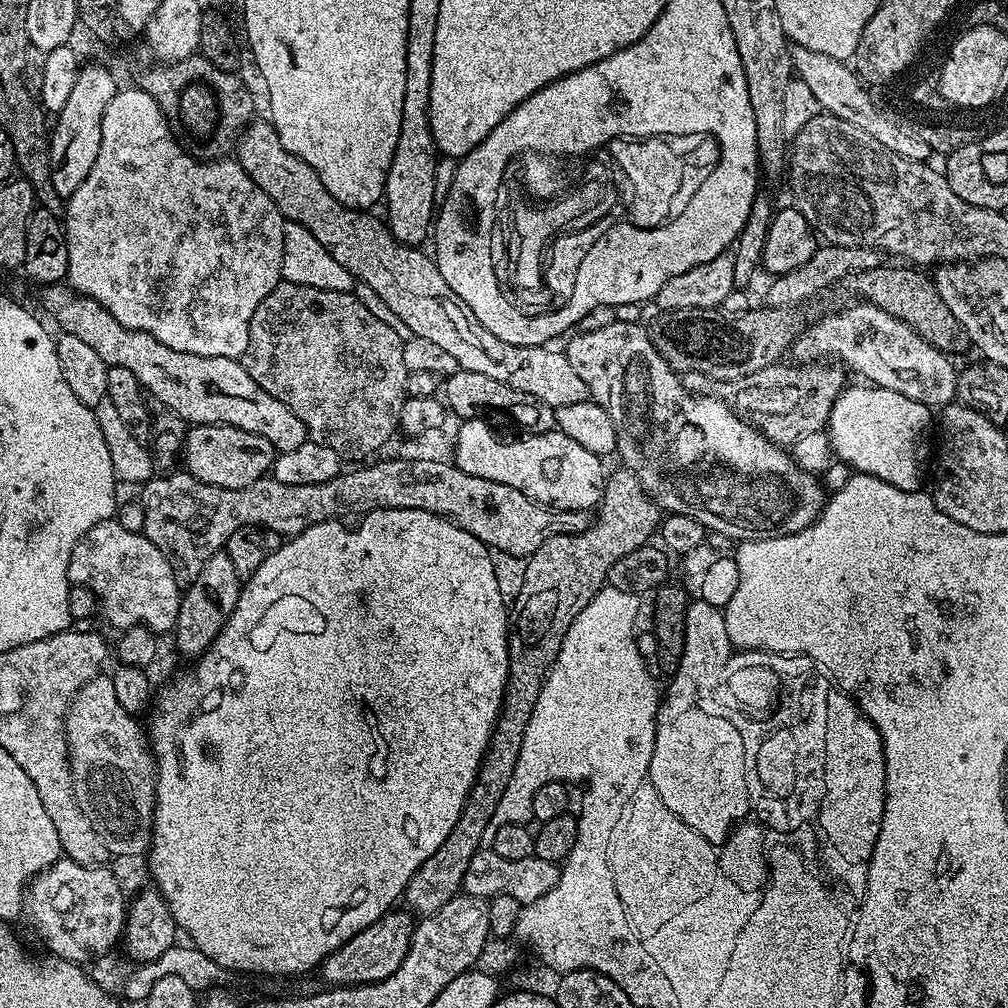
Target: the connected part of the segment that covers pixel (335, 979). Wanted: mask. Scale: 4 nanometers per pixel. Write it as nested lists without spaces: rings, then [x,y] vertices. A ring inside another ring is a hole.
[[[389,910],[385,916],[378,918],[378,922],[354,934],[354,938],[338,946],[338,950],[334,950],[325,958],[318,968],[319,974],[324,975],[325,985],[376,984],[379,980],[390,978],[390,974],[394,974],[398,966],[402,966],[402,958],[406,958],[408,946],[412,941],[414,920],[407,911],[404,911],[405,913],[396,911]]]

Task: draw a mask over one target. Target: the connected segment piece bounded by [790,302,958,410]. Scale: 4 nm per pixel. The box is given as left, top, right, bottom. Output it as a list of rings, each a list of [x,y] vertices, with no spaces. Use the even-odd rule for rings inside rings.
[[[856,303],[860,304],[818,317],[797,335],[791,355],[800,362],[839,362],[849,373],[865,376],[869,385],[906,394],[906,398],[914,398],[914,402],[922,402],[933,410],[953,403],[958,368],[948,361],[949,353],[939,352],[909,324],[894,318],[894,314],[886,314],[876,304]]]

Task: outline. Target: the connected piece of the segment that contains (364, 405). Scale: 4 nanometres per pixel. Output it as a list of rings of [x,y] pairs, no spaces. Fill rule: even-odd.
[[[281,282],[276,285],[274,290],[270,290],[270,294],[266,294],[266,298],[262,298],[258,310],[254,310],[254,318],[248,327],[248,345],[244,351],[242,363],[250,374],[250,378],[254,378],[254,382],[258,382],[258,386],[262,386],[262,390],[266,390],[266,394],[274,394],[274,398],[278,398],[278,402],[282,402],[282,406],[286,406],[291,412],[298,414],[298,418],[306,426],[308,439],[313,440],[315,444],[330,446],[340,457],[348,458],[348,456],[368,456],[371,452],[378,451],[392,435],[397,435],[402,406],[406,399],[406,378],[409,373],[406,362],[402,362],[403,349],[402,337],[394,334],[394,330],[390,330],[390,326],[386,326],[386,322],[382,322],[382,318],[370,314],[370,310],[366,310],[366,306],[362,306],[362,302],[352,292],[322,290],[314,286]]]

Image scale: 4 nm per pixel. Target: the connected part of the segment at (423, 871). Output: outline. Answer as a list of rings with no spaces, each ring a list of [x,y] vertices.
[[[617,468],[613,476],[611,473],[607,477],[604,493],[589,528],[573,536],[558,534],[554,538],[546,538],[546,542],[542,542],[542,546],[538,546],[538,550],[523,561],[524,577],[520,580],[520,593],[513,600],[511,597],[508,609],[508,681],[504,707],[484,751],[476,785],[466,798],[454,830],[450,830],[446,842],[442,842],[442,846],[438,846],[438,850],[434,850],[434,854],[418,866],[404,888],[403,903],[408,903],[407,907],[417,917],[432,916],[442,910],[446,902],[461,895],[470,858],[481,851],[481,836],[498,806],[498,798],[514,772],[514,766],[518,766],[526,726],[532,720],[548,671],[560,657],[566,630],[605,587],[608,568],[614,566],[618,558],[645,547],[661,525],[662,509],[659,505],[645,494],[629,468]]]

